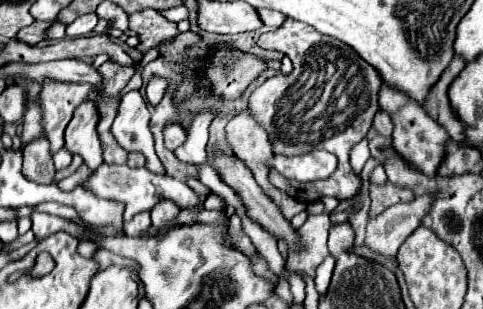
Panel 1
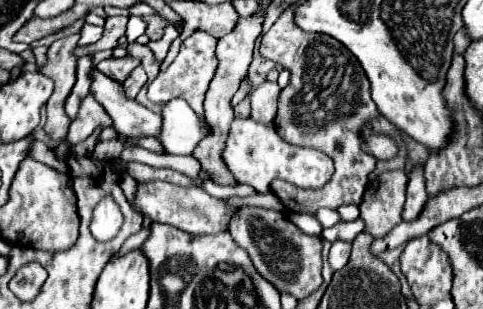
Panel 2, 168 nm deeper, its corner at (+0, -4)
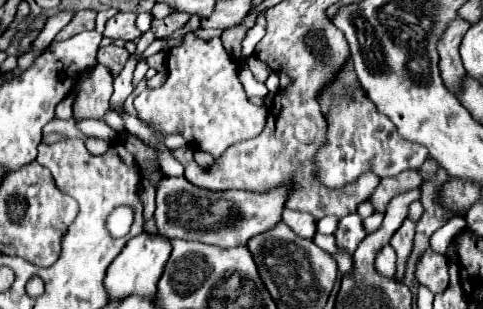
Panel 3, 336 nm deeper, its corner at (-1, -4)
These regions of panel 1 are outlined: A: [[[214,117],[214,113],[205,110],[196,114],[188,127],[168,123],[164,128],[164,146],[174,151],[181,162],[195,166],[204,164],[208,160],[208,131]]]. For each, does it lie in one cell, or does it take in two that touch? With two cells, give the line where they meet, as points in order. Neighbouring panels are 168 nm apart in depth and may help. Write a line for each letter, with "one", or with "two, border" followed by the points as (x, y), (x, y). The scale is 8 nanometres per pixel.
A: two, border (186, 127), (185, 140), (175, 151)

